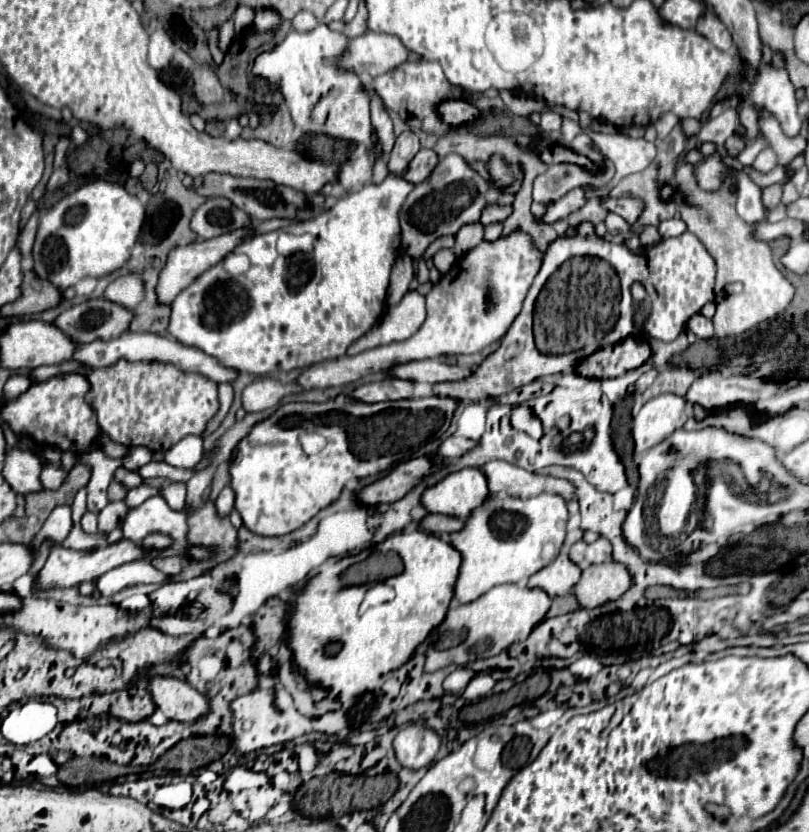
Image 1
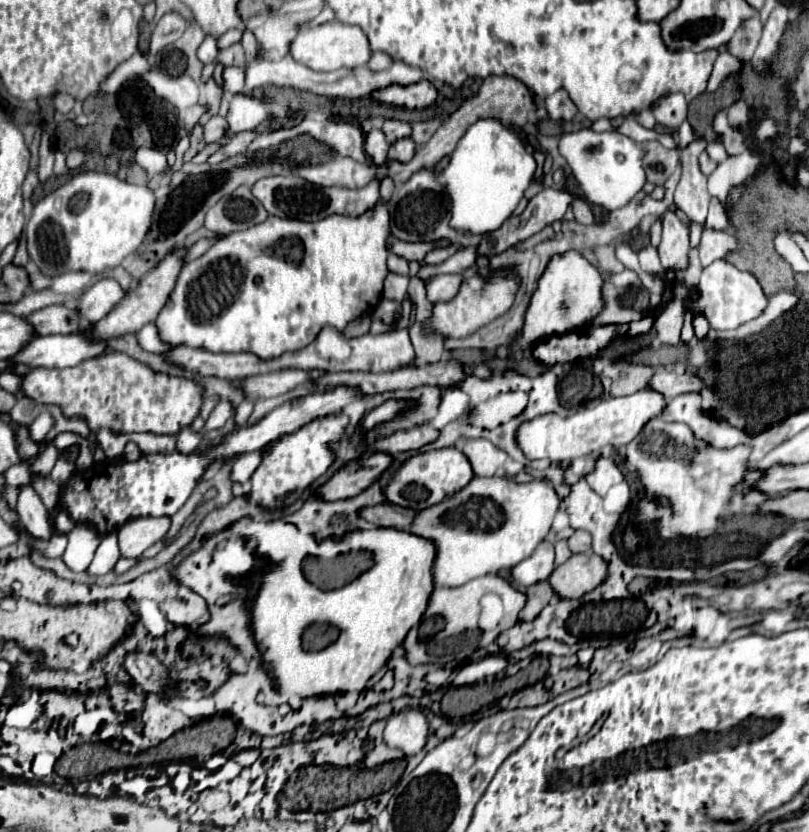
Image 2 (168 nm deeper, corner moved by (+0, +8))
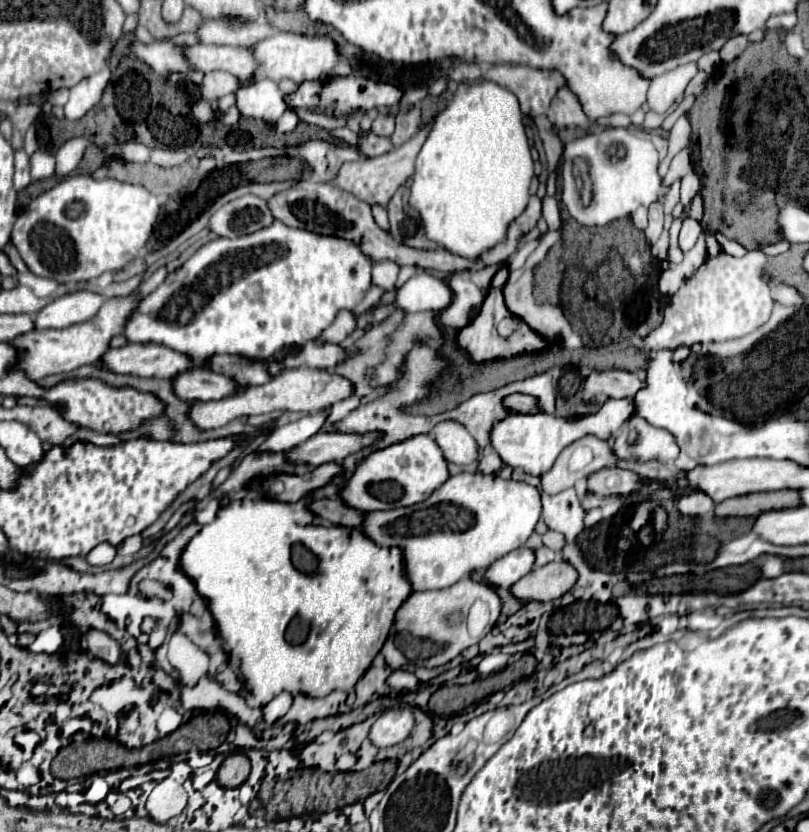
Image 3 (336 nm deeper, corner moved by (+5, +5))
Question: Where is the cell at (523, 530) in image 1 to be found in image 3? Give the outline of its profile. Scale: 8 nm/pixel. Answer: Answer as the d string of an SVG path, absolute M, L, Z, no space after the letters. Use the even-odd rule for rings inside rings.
M462 472L450 476L428 500L386 512L368 512L364 534L378 546L398 546L404 552L406 574L414 590L440 590L526 544L542 514L540 490L526 482L504 480L498 474Z

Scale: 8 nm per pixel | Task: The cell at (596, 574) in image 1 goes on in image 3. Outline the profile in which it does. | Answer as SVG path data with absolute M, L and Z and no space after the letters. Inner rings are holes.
M554 560L542 568L534 568L512 586L512 594L524 602L550 602L574 588L578 570L566 560Z

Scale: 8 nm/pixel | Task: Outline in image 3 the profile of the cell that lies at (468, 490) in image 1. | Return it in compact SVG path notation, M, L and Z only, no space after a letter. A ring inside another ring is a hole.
M428 434L414 436L402 444L390 446L386 450L370 454L348 480L342 498L348 506L358 508L362 512L372 510L392 510L402 506L412 506L426 500L432 492L436 492L450 478L448 464L442 456L438 444Z

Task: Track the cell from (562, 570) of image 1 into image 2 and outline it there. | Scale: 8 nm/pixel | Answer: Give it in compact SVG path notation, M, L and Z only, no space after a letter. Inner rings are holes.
M545 539L537 545L531 557L523 559L519 565L515 565L515 569L511 569L511 577L517 581L519 587L529 587L535 585L537 581L547 581L551 569L555 567L553 557L555 557L553 543Z

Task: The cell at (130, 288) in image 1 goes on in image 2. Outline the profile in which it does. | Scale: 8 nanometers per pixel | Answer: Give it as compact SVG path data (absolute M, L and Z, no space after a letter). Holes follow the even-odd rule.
M99 279L79 297L77 311L81 319L95 323L103 313L107 313L107 309L111 309L111 305L115 305L115 301L119 301L119 297L123 297L123 293L125 291L115 279Z

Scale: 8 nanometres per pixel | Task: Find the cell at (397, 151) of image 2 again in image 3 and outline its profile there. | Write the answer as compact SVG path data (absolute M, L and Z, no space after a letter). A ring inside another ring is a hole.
M360 132L360 146L358 148L362 154L374 158L374 156L382 156L382 154L390 152L394 146L392 146L390 138L382 138L382 136L376 136L372 132L366 132L366 134Z

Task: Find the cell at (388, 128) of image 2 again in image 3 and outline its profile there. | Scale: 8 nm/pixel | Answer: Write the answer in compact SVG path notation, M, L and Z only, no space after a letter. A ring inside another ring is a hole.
M380 110L372 122L372 132L378 136L392 136L394 132L394 116L386 110Z

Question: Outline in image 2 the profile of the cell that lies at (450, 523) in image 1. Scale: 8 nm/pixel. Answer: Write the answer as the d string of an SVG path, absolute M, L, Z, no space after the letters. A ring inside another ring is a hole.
M379 503L373 507L363 507L359 509L359 517L377 525L377 527L389 527L389 529L409 529L411 521L413 521L415 511L411 509L403 509L399 505L391 505L391 503Z

